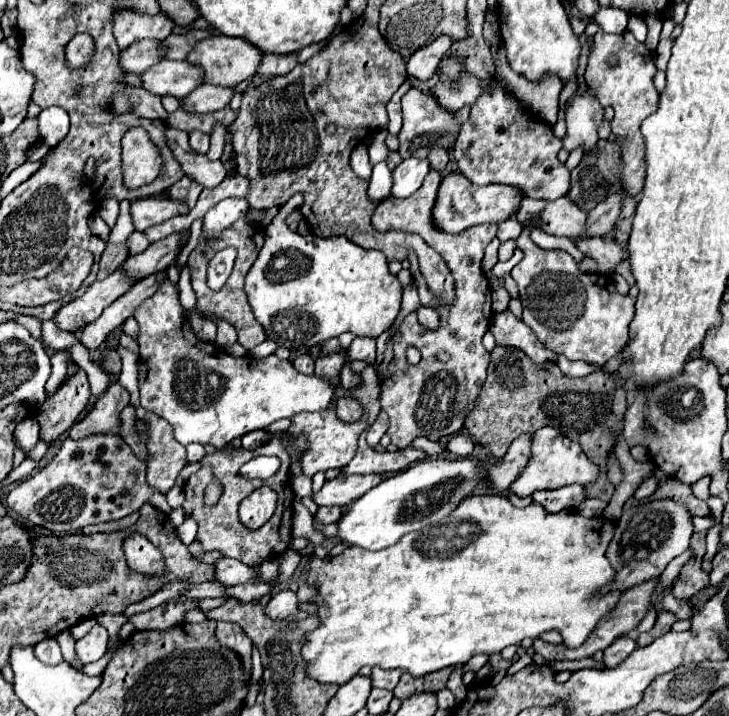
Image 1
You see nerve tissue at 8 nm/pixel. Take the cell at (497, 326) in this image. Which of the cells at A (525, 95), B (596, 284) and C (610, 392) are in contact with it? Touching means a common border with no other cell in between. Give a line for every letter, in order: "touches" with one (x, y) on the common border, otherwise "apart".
A: apart
B: touches (538, 337)
C: touches (525, 353)

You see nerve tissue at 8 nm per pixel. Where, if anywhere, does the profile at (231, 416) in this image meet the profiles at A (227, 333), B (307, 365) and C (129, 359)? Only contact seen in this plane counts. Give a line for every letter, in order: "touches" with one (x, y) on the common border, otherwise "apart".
A: touches (217, 346)
B: touches (300, 371)
C: touches (138, 379)

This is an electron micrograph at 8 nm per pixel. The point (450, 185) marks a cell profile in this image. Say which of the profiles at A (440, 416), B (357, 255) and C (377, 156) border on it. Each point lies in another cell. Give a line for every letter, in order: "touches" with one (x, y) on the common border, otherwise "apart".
A: touches (445, 230)
B: apart
C: apart

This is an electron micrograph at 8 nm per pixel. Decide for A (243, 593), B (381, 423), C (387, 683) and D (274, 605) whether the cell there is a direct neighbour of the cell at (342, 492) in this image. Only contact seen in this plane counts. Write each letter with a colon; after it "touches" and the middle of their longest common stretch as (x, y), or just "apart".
A: apart
B: apart
C: apart
D: apart

